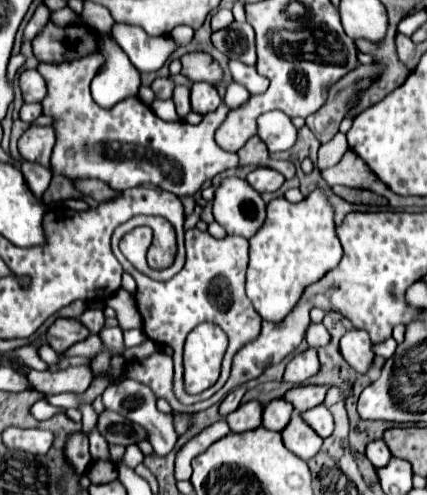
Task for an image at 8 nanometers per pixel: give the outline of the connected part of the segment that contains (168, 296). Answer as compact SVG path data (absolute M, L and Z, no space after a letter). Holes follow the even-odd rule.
M136 215L128 219L126 223L118 225L114 235L112 235L112 251L116 259L122 263L124 271L130 273L136 279L136 305L142 315L142 331L148 339L152 339L158 345L170 345L174 349L174 393L180 403L192 405L202 399L208 399L214 395L228 379L230 375L230 365L234 353L238 353L240 347L250 343L260 335L260 325L262 317L256 313L252 307L250 299L244 293L244 275L248 267L248 241L244 237L236 235L226 235L224 239L216 239L210 233L198 231L198 229L188 229L186 231L186 265L180 273L176 273L170 281L152 281L150 277L142 275L140 271L134 269L134 265L120 253L118 249L118 235L124 235L132 231L138 225L148 225L150 227L150 217L148 215ZM204 321L214 321L226 335L228 335L228 349L222 361L222 373L220 379L206 391L190 395L184 391L184 369L182 369L182 349L186 335L200 323Z

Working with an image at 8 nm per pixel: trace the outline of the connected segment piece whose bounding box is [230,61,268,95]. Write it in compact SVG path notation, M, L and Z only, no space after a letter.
M230 61L230 71L232 71L234 81L240 83L240 85L244 85L252 95L264 93L264 91L268 89L268 79L262 77L262 75L256 71L256 67Z

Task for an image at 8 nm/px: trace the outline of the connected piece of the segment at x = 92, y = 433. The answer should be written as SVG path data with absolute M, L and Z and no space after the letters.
M95 427L90 429L86 428L86 433L88 433L89 451L92 459L94 459L94 461L98 461L98 459L102 459L102 461L112 461L110 453L108 453L108 443L106 443L106 439L98 433L98 430Z

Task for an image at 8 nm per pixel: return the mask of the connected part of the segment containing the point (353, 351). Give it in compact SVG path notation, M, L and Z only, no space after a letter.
M360 329L348 331L340 341L340 351L342 357L348 361L348 365L354 367L358 373L368 373L368 369L372 367L374 353L372 353L372 341L366 331Z

